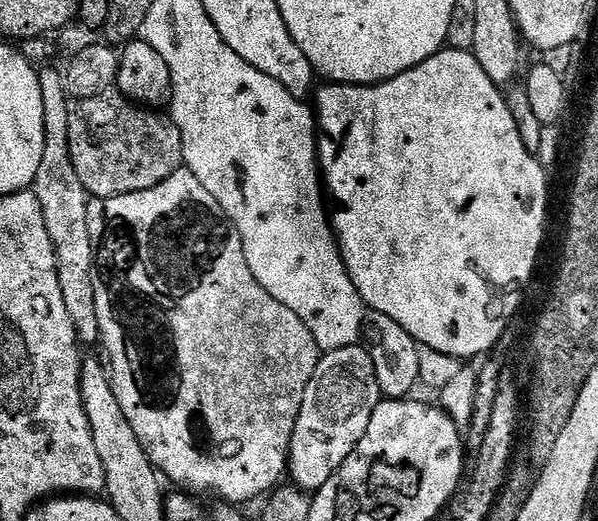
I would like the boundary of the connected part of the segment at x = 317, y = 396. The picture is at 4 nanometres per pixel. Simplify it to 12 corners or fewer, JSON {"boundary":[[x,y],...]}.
{"boundary":[[366,346],[328,351],[303,394],[290,482],[320,491],[373,417]]}

